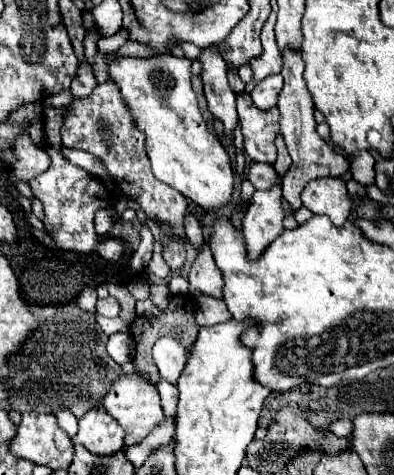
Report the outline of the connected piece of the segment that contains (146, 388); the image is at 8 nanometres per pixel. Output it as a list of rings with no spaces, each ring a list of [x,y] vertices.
[[[122,374],[120,378],[116,378],[112,388],[104,396],[102,406],[126,430],[124,446],[134,446],[134,444],[142,442],[158,426],[158,422],[164,420],[158,390],[154,386],[146,384],[140,376],[134,376],[134,374]]]

